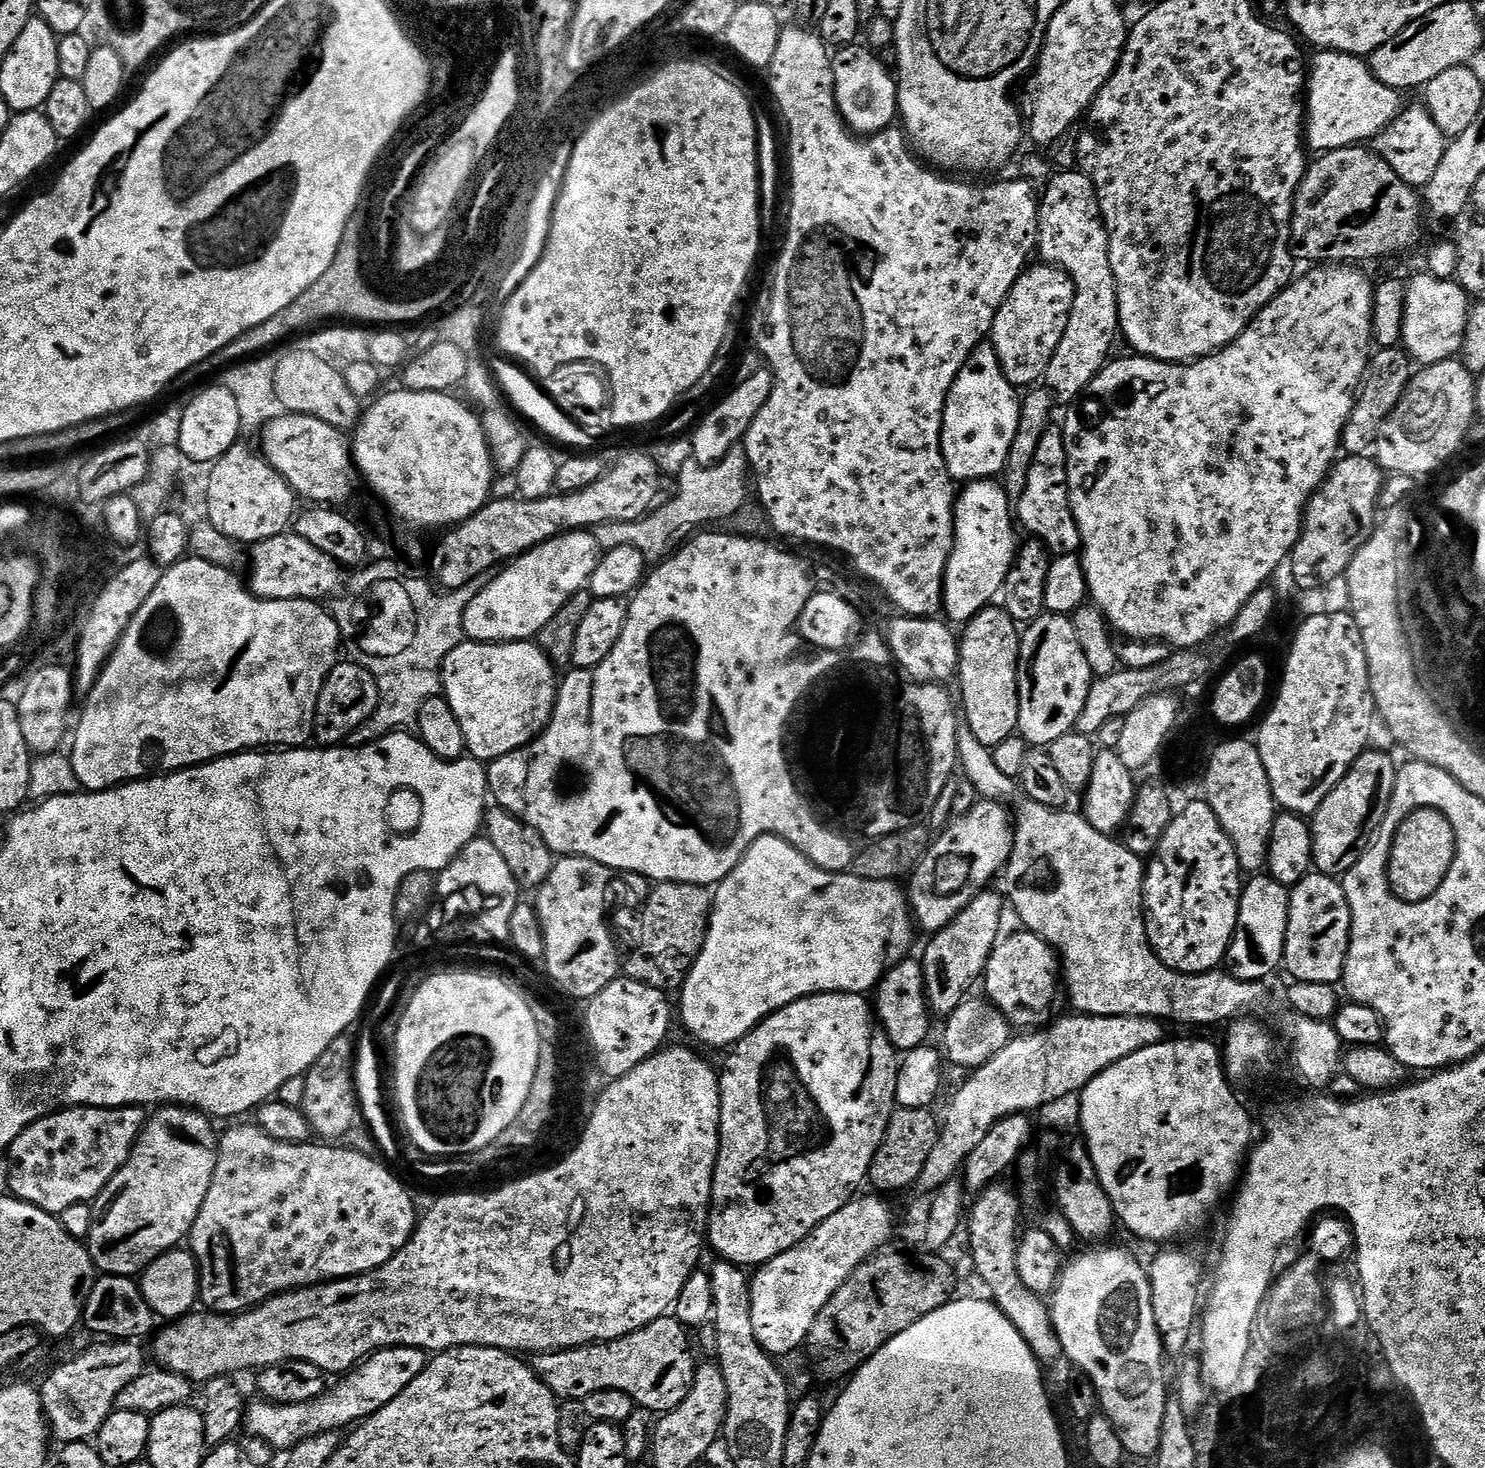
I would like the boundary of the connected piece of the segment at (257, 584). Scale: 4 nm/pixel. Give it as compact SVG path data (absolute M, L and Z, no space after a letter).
M295 534L275 536L269 540L263 540L255 545L250 552L250 564L252 560L252 595L259 596L261 600L314 600L323 601L323 596L328 596L340 584L341 565L323 549L312 545L306 538Z

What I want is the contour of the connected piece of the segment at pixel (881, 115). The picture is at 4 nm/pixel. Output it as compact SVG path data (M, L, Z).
M844 46L835 53L836 105L845 124L853 133L867 138L897 123L900 110L900 88L892 72L879 60L871 47Z

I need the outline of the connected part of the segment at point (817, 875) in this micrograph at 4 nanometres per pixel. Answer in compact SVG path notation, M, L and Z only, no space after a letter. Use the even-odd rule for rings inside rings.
M767 835L758 838L752 844L748 853L742 858L742 862L732 871L728 879L721 880L714 892L714 934L709 935L707 943L697 956L688 979L682 985L680 996L680 1008L678 1004L678 1016L684 1019L688 1032L696 1040L709 1044L712 1048L731 1049L739 1044L743 1036L753 1032L764 1019L771 1016L779 1008L793 1004L807 996L816 996L819 992L854 992L868 994L879 985L892 968L901 964L909 955L912 948L912 924L914 928L914 912L910 907L909 897L904 896L899 883L890 880L868 880L865 876L849 874L848 872L827 872L813 862L809 856L804 856L789 840L781 836Z

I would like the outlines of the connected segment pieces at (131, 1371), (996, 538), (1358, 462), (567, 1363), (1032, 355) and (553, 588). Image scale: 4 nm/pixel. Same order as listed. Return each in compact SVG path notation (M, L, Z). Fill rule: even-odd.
M130 1340L96 1343L100 1344L86 1349L81 1356L50 1373L48 1381L42 1384L45 1411L53 1435L64 1444L91 1441L116 1408L116 1399L122 1390L126 1390L126 1386L146 1370L144 1352L139 1343Z
M995 479L991 480L973 480L967 485L968 488L959 493L956 502L956 547L952 550L952 557L948 559L948 570L944 575L944 607L943 611L948 612L947 619L949 621L955 622L957 620L960 626L967 625L969 620L972 620L978 615L979 612L984 611L985 608L989 607L993 603L992 600L1001 595L1004 583L1007 580L1007 576L1011 574L1013 565L1016 563L1018 555L1018 543L1016 544L1016 530L1018 531L1017 521L1014 519L1014 505L1012 506L1012 500L1008 497L1008 492L1003 488L1002 485L996 484Z
M1368 454L1347 455L1333 465L1320 490L1309 501L1304 530L1297 544L1296 556L1313 581L1331 584L1341 579L1355 554L1370 541L1379 523L1379 503L1385 479L1382 466Z
M669 1314L650 1322L650 1326L642 1326L642 1330L634 1330L634 1334L607 1340L605 1344L587 1344L581 1348L567 1348L537 1355L534 1367L561 1401L583 1402L590 1394L598 1394L602 1390L622 1390L633 1396L641 1409L649 1408L652 1412L658 1412L657 1414L665 1414L674 1411L680 1403L686 1401L695 1384L698 1363L696 1364L696 1352L692 1349L692 1340L688 1335L690 1332L684 1323L675 1315Z
M1038 264L1020 275L1008 301L1000 307L990 333L991 343L1000 354L1000 364L1013 386L1032 386L1045 379L1051 359L1063 342L1067 324L1073 318L1076 281L1060 267Z
M588 530L566 532L511 561L465 612L464 631L472 642L528 642L539 637L572 596L589 587L602 548Z

